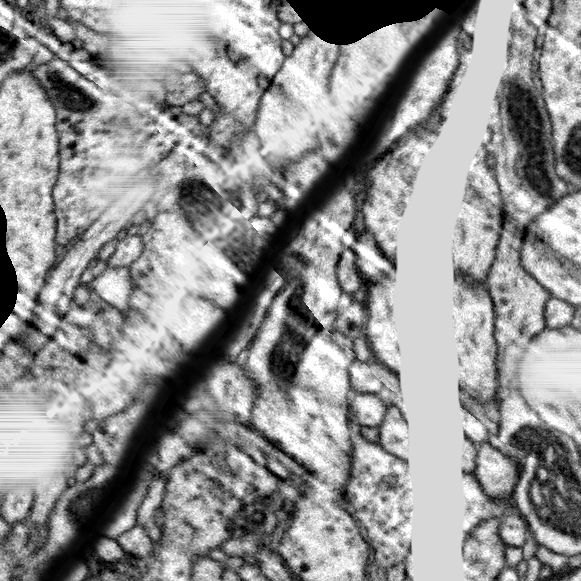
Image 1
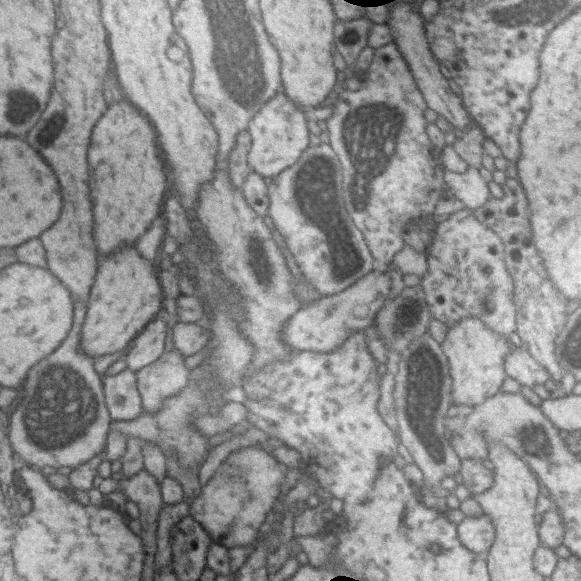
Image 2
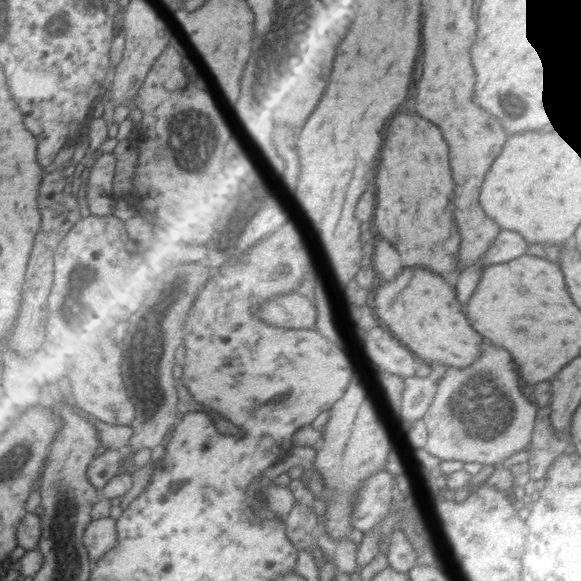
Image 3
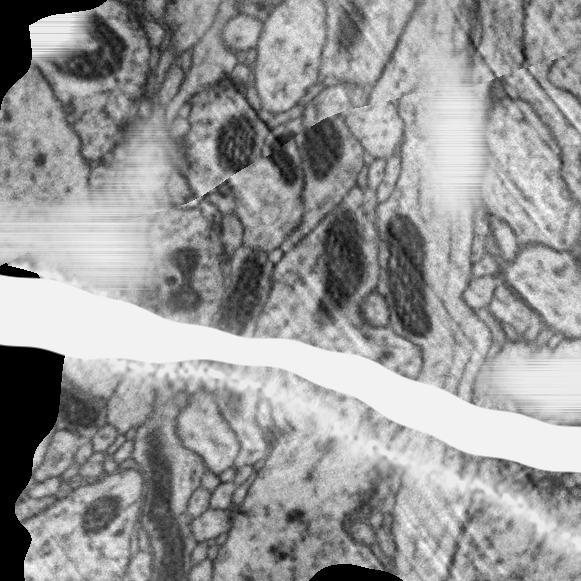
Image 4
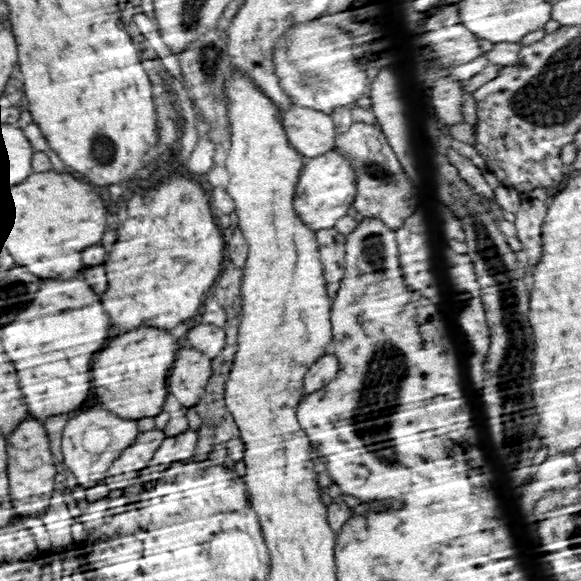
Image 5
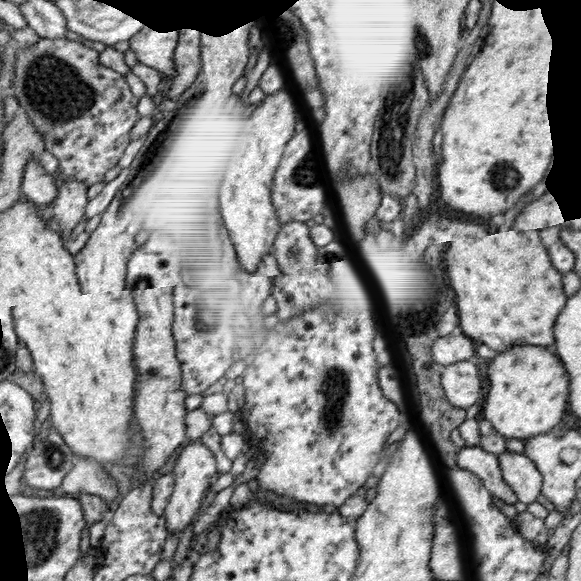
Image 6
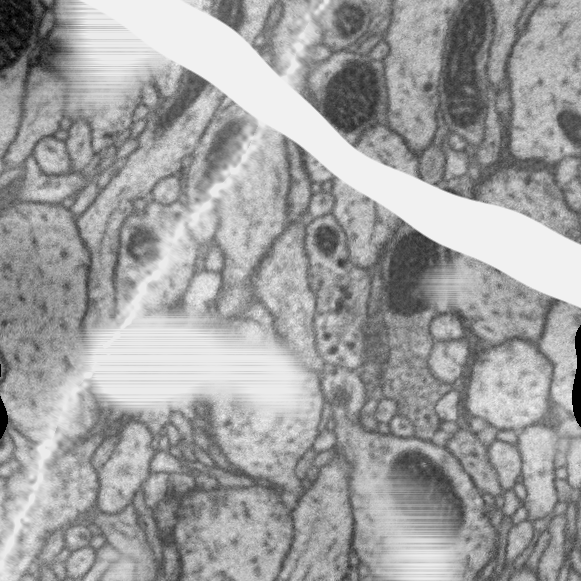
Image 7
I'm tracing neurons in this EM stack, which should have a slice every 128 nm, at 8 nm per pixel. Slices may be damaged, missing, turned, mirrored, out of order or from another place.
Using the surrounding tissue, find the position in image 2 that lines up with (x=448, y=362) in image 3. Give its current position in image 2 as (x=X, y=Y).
(x=89, y=365)

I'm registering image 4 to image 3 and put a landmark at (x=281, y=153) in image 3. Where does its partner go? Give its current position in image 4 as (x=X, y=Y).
(x=389, y=113)

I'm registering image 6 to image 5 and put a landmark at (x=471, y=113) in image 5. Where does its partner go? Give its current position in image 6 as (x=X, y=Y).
(x=130, y=111)

